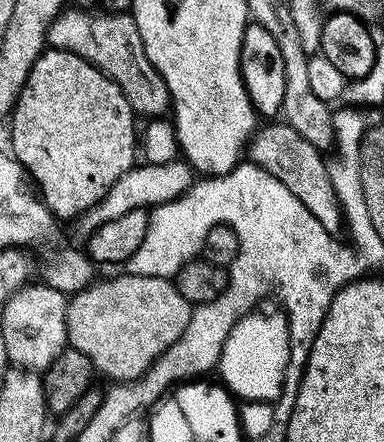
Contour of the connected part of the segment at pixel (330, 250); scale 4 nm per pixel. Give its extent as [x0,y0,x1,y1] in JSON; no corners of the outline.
[124,164,357,370]

